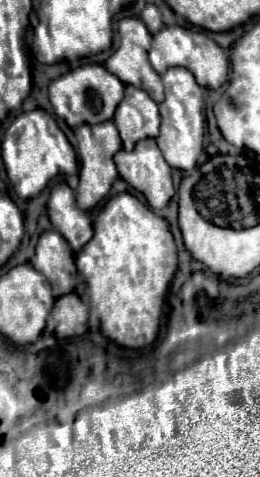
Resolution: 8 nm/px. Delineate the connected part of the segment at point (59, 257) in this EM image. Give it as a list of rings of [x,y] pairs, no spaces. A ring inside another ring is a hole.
[[[44,231],[40,235],[32,267],[48,279],[54,297],[72,293],[78,283],[74,253],[66,243],[66,239],[58,235],[58,231]]]

